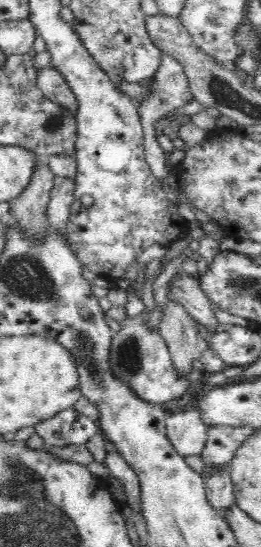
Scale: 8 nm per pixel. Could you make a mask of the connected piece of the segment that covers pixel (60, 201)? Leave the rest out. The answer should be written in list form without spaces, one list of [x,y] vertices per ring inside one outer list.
[[[55,177],[47,216],[53,228],[64,233],[64,236],[67,233],[66,225],[70,217],[71,205],[75,200],[74,190],[74,179],[70,179],[69,177]]]

